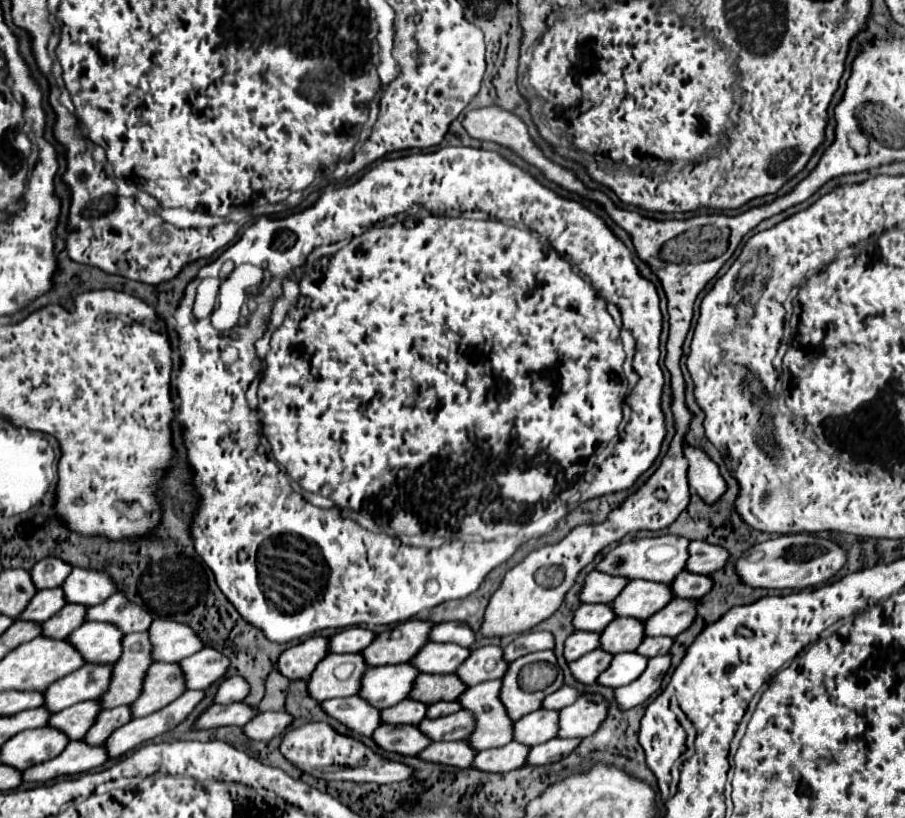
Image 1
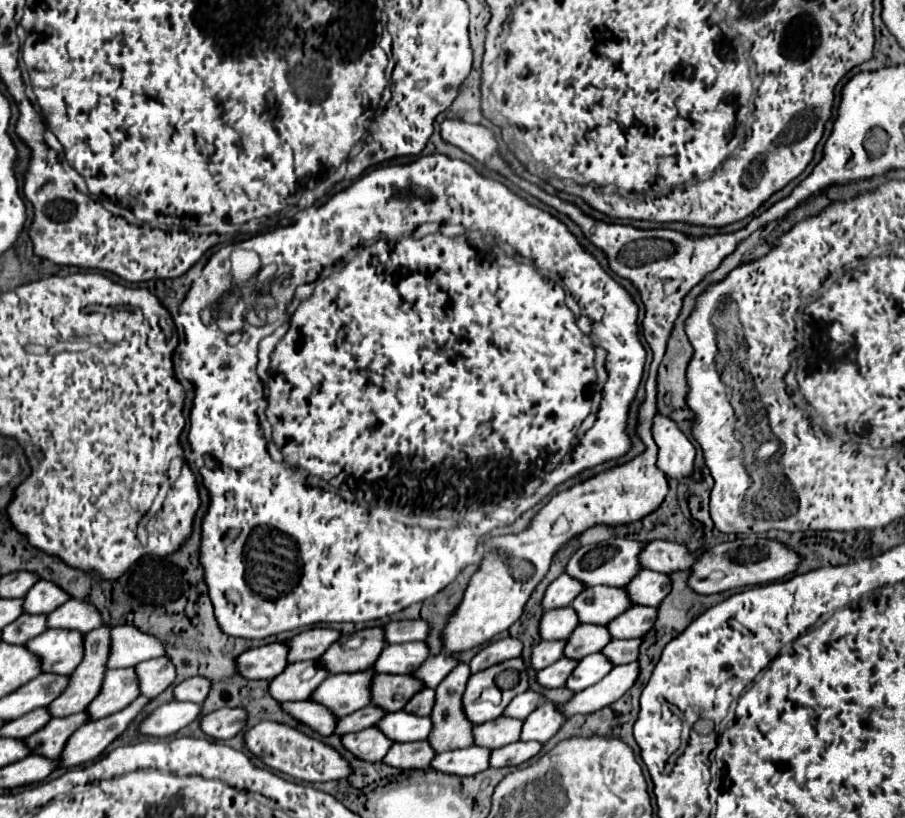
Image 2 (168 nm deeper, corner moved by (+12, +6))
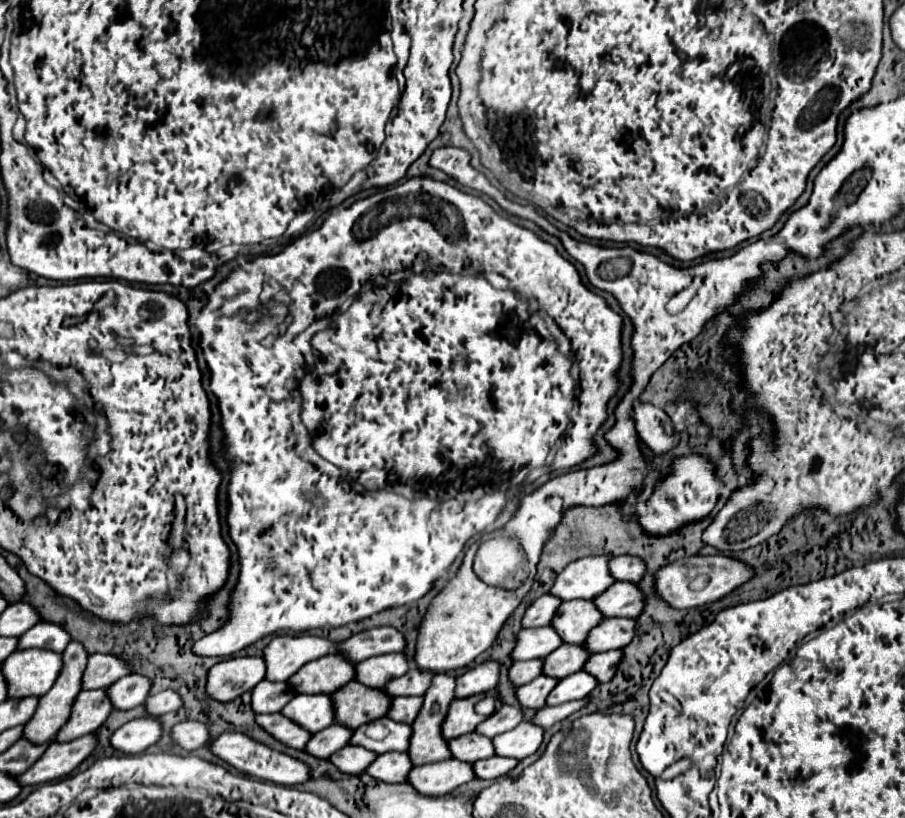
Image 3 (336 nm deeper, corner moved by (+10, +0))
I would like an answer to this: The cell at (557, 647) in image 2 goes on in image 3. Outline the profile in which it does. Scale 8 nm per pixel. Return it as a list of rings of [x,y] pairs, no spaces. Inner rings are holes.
[[[528,660],[528,662],[514,662],[508,670],[510,682],[518,688],[532,682],[536,676],[542,674],[542,660]]]

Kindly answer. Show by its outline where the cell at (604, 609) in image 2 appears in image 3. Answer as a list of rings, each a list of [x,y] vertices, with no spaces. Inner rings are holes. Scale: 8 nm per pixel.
[[[568,600],[560,604],[550,626],[558,632],[564,644],[582,644],[594,628],[602,620],[602,614],[594,608],[592,600]]]

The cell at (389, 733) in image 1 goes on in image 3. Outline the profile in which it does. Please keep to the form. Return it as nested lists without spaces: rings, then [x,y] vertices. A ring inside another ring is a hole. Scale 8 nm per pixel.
[[[344,746],[342,750],[334,752],[334,756],[330,756],[328,760],[344,774],[362,774],[366,770],[366,764],[370,764],[370,760],[374,760],[374,752],[366,752],[366,748],[350,748]]]

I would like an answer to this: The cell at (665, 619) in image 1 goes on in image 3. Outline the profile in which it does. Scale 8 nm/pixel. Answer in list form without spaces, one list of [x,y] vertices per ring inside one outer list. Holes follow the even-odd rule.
[[[614,618],[614,620],[602,620],[598,626],[590,630],[590,634],[584,640],[584,648],[590,654],[606,652],[606,650],[620,650],[626,644],[630,644],[634,636],[634,620],[630,618]]]

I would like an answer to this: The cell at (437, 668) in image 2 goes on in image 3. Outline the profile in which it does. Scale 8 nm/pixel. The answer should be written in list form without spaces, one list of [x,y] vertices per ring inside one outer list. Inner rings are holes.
[[[410,666],[410,672],[406,672],[406,674],[400,676],[400,678],[390,680],[382,690],[384,690],[390,698],[396,698],[396,696],[422,696],[422,692],[426,692],[426,688],[430,686],[432,676],[434,676],[434,674],[418,672],[418,668]]]

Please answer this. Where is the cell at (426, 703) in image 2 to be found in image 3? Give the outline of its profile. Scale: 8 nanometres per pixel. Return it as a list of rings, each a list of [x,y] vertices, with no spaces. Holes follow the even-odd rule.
[[[402,696],[402,698],[394,698],[390,702],[388,708],[388,718],[392,718],[394,722],[404,722],[404,724],[412,724],[414,716],[418,716],[418,708],[422,706],[422,696]]]

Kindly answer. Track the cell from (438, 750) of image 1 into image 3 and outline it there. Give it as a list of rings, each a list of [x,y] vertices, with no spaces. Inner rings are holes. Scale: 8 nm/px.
[[[390,752],[390,754],[378,756],[366,768],[366,774],[376,780],[394,784],[394,782],[406,782],[410,768],[412,766],[410,766],[410,758],[406,756],[406,752]]]

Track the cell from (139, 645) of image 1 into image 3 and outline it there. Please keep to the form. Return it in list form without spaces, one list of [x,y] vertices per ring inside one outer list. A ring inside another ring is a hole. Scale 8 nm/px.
[[[70,642],[64,648],[62,670],[60,670],[54,686],[50,688],[50,692],[40,696],[34,716],[24,724],[22,738],[26,738],[32,744],[46,744],[48,740],[54,738],[54,732],[58,732],[58,728],[66,722],[66,716],[70,716],[70,700],[74,700],[74,696],[78,696],[78,692],[80,692],[78,684],[82,684],[82,668],[86,668],[86,660],[88,660],[88,656],[86,656],[86,650],[82,648],[82,644]]]

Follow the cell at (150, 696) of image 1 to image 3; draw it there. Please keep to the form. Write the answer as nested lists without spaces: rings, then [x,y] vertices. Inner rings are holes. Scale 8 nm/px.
[[[106,690],[96,692],[80,692],[72,702],[72,712],[66,724],[56,732],[56,742],[70,742],[80,736],[92,734],[114,708],[106,698]]]

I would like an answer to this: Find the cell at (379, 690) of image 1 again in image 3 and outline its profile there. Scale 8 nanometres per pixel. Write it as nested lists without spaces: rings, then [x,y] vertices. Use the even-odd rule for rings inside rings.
[[[294,696],[290,704],[280,710],[280,714],[290,718],[294,724],[302,726],[310,734],[334,724],[330,696]]]

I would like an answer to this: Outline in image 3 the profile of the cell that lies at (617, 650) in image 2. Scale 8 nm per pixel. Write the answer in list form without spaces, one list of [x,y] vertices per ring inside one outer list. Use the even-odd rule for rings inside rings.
[[[610,650],[610,652],[600,652],[600,654],[590,654],[586,660],[584,670],[592,674],[598,682],[606,682],[610,676],[614,676],[614,668],[618,666],[618,660],[622,658],[620,650]]]

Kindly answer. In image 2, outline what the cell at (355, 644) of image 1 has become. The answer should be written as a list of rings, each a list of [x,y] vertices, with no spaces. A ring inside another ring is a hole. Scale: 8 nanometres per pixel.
[[[312,628],[300,632],[292,640],[286,640],[290,646],[288,662],[298,660],[318,660],[342,634],[334,628]]]

